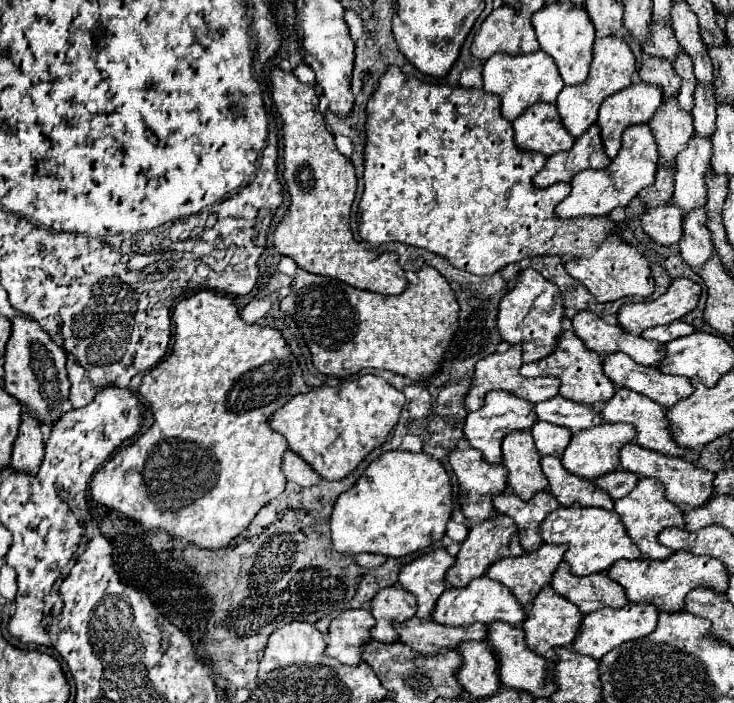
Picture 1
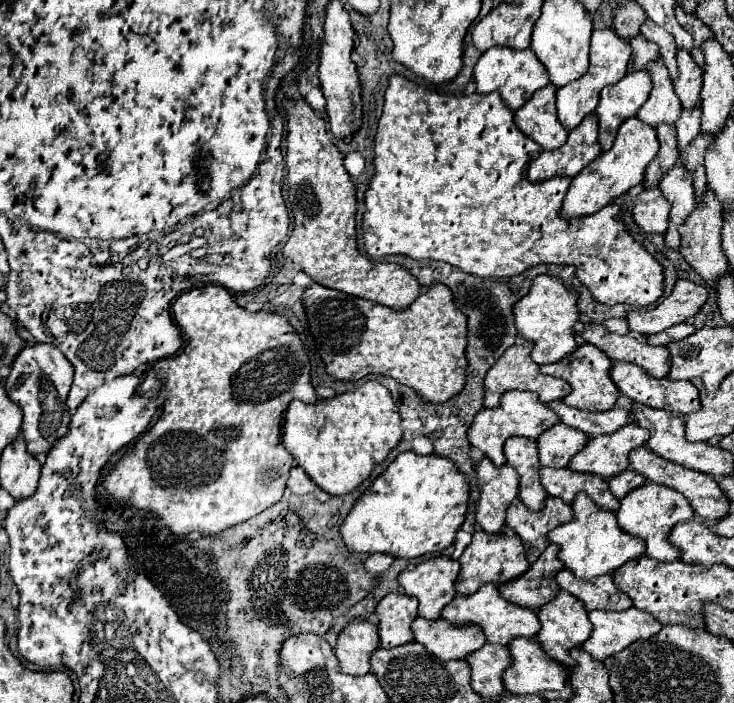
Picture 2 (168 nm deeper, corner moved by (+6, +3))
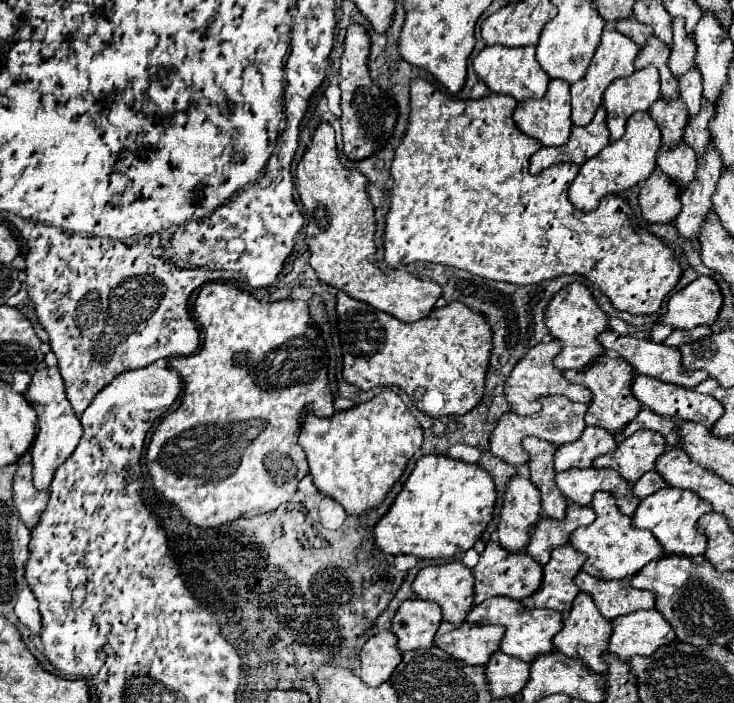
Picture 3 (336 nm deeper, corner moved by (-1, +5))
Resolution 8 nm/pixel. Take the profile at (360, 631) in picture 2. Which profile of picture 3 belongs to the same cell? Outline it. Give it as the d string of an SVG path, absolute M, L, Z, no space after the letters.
M381 631L367 639L359 653L361 669L359 677L365 685L375 687L391 677L391 671L399 665L401 653L395 647L395 635L391 631Z

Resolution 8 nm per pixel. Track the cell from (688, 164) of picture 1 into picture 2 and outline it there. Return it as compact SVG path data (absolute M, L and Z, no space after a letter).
M700 107L692 109L682 109L680 119L676 121L676 131L678 131L678 149L682 151L698 133L700 133Z

